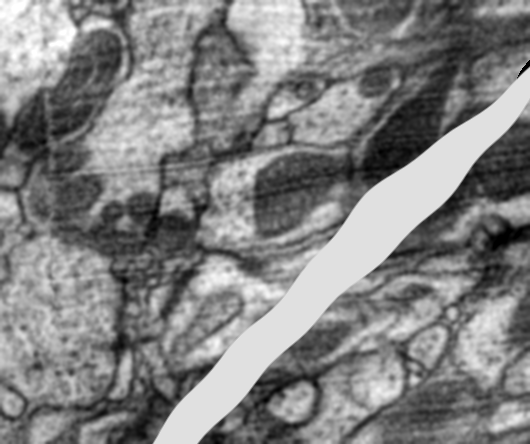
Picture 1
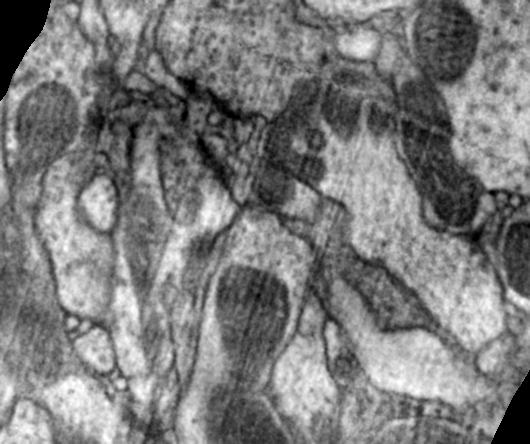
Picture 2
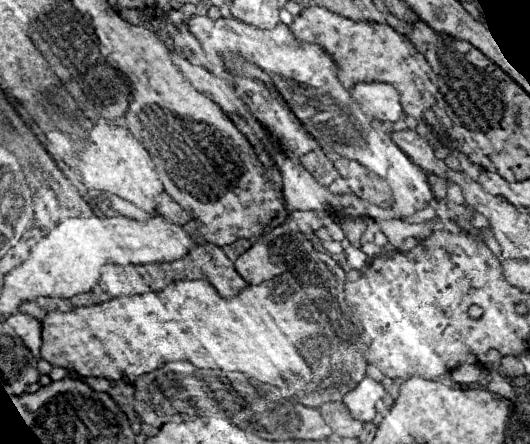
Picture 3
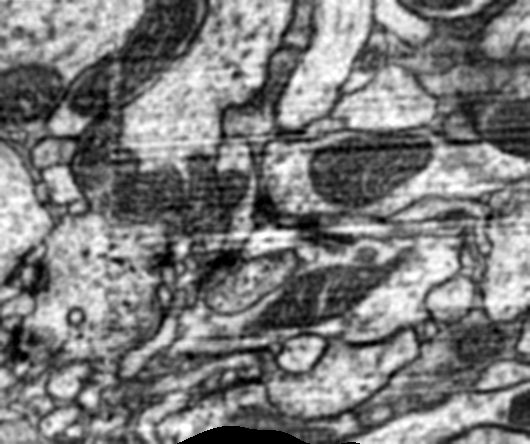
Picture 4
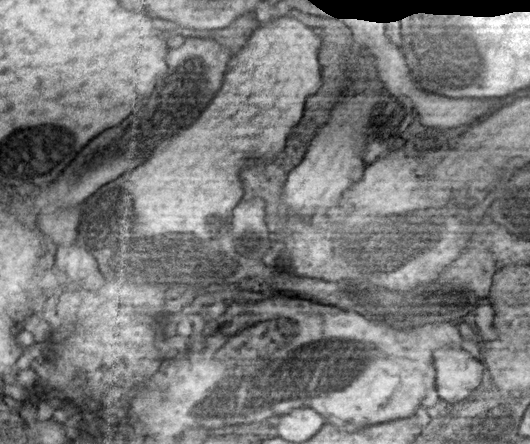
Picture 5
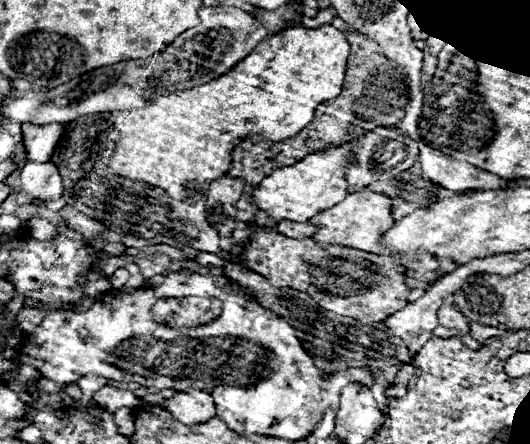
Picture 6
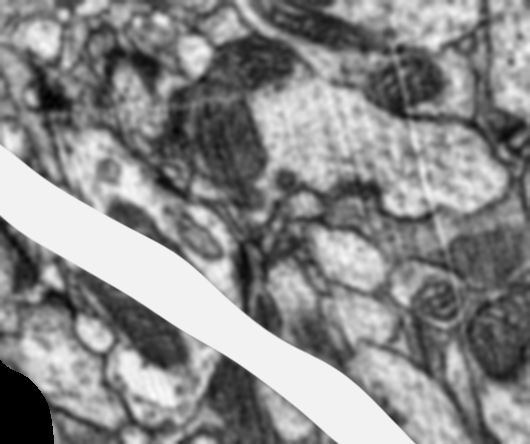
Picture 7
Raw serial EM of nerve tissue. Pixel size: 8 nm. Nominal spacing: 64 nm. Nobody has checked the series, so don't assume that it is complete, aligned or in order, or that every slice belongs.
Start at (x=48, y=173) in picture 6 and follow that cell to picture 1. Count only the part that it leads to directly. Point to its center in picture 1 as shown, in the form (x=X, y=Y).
(x=4, y=202)

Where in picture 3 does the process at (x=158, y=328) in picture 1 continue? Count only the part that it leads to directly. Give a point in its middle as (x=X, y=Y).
(x=397, y=230)

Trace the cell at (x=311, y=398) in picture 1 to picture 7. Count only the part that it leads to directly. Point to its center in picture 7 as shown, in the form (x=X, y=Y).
(x=95, y=333)

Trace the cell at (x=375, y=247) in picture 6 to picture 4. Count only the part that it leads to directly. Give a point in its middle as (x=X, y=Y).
(x=394, y=102)

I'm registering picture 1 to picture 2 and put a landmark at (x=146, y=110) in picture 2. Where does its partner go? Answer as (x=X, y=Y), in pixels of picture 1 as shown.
(x=158, y=377)

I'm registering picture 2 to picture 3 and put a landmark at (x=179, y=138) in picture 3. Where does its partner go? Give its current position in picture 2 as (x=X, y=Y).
(x=245, y=340)

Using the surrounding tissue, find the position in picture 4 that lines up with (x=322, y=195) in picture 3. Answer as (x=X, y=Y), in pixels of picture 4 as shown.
(x=255, y=253)

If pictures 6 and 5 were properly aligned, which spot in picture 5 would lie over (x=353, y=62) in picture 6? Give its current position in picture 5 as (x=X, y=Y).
(x=320, y=45)

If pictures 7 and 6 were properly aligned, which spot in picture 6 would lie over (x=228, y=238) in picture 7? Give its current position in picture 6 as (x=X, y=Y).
(x=210, y=282)

